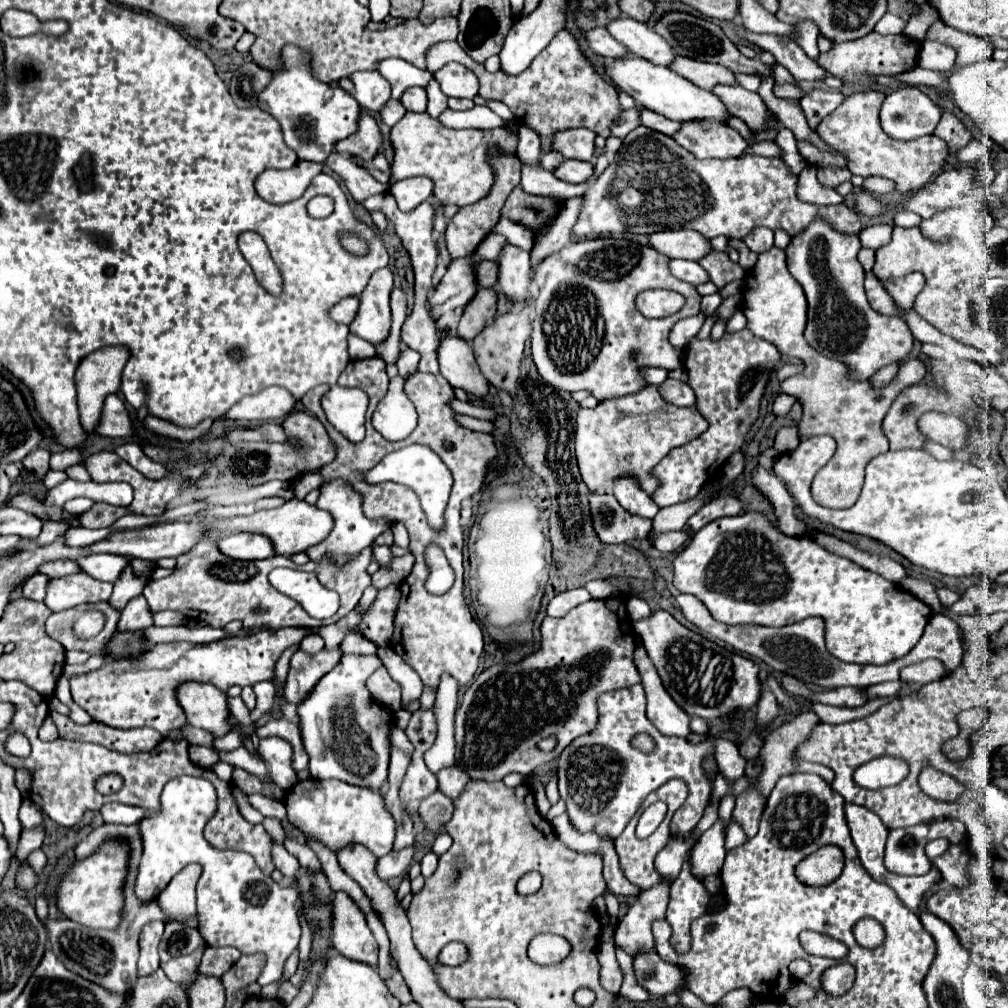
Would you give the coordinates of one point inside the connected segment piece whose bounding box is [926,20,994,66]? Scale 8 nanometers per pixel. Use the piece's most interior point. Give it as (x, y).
(970, 48)

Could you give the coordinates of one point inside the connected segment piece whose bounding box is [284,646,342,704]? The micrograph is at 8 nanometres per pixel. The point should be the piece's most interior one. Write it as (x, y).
(305, 669)

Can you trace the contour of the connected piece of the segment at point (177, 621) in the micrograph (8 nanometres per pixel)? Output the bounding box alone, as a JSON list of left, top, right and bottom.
[154,612,186,626]

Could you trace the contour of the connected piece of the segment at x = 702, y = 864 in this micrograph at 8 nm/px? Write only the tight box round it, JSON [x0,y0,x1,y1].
[690,818,724,880]

